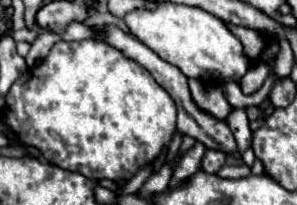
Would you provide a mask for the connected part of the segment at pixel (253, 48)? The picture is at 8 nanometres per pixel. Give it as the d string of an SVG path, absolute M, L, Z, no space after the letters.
M229 24L229 28L231 28L231 32L243 42L245 54L247 54L251 60L257 60L259 54L261 54L261 50L265 48L265 42L267 42L267 40L265 40L257 30L239 28L239 26L233 26L233 24Z

